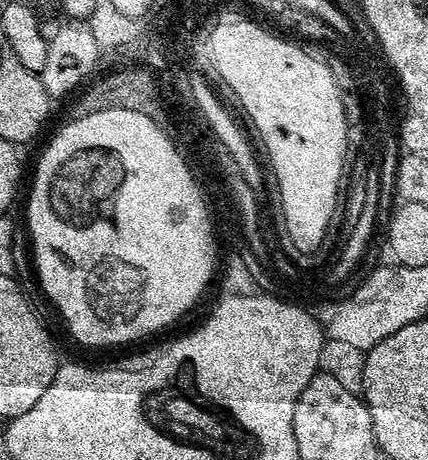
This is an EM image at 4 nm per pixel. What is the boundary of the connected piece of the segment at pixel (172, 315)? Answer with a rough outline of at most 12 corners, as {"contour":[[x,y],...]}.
{"contour":[[70,119],[31,260],[81,344],[173,324],[217,232],[170,133]]}

